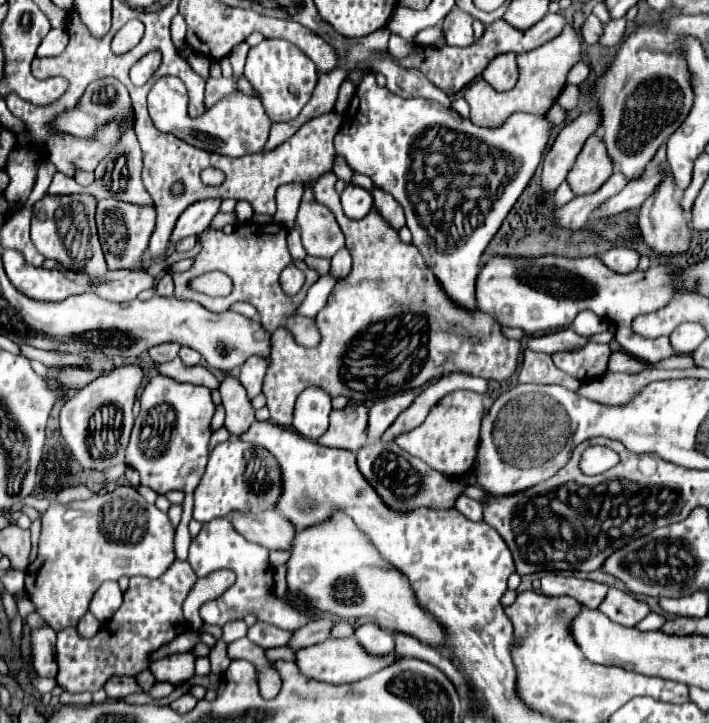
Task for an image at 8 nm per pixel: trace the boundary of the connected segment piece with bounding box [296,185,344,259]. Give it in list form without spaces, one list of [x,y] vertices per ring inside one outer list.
[[[312,186],[304,187],[304,197],[296,217],[302,233],[302,243],[308,255],[330,259],[338,249],[344,247],[344,235],[326,205],[316,205]]]

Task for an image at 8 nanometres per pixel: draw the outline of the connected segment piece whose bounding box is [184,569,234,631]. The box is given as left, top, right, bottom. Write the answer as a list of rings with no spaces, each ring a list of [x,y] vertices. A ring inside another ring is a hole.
[[[230,569],[212,571],[210,575],[196,581],[196,585],[190,589],[190,593],[184,601],[184,617],[194,631],[198,631],[202,627],[202,619],[198,615],[200,605],[210,599],[220,597],[232,583],[234,583],[234,573]]]

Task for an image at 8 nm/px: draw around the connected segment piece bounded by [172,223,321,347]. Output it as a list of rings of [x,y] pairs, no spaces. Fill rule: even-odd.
[[[244,223],[238,225],[230,235],[226,235],[224,231],[212,231],[206,229],[204,233],[198,235],[198,241],[202,243],[202,251],[196,255],[196,261],[192,265],[192,269],[184,271],[184,273],[174,273],[174,297],[184,299],[184,301],[196,301],[202,307],[206,307],[208,311],[214,313],[222,313],[228,311],[230,305],[238,303],[238,301],[246,301],[250,305],[254,305],[262,317],[262,325],[266,331],[274,331],[276,327],[288,327],[294,337],[306,345],[306,347],[314,347],[320,342],[321,336],[316,331],[314,320],[307,320],[306,317],[297,315],[296,309],[298,305],[304,301],[306,291],[310,289],[310,285],[314,285],[318,281],[318,273],[314,269],[310,269],[304,261],[298,261],[296,265],[306,273],[306,283],[302,287],[302,291],[298,291],[296,295],[286,295],[280,287],[280,273],[282,269],[292,261],[288,247],[286,247],[286,229],[278,223],[266,223],[266,225],[256,225],[256,223]],[[210,271],[222,271],[226,275],[230,275],[230,279],[234,281],[234,289],[228,297],[208,297],[208,295],[200,295],[196,291],[192,291],[188,287],[188,281],[192,277],[210,273]]]

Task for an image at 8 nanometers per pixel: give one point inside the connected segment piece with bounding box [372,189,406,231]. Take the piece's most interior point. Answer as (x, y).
(387, 207)

